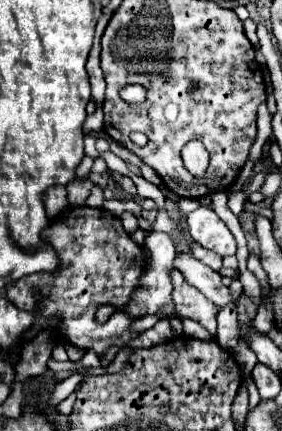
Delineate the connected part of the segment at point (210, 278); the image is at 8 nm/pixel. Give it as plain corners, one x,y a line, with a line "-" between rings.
177,254
177,260
173,260
173,268
177,268
185,282
193,288
197,288
203,296
207,296
211,302
215,302
217,306
227,306
233,304
233,298
229,294
229,288
221,284
221,276
217,272
213,272
209,266
201,264
201,260
197,260
193,254

